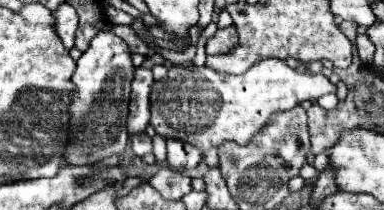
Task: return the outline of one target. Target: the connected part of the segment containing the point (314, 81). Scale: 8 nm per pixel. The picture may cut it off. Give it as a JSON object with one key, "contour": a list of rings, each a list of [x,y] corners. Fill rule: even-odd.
{"contour":[[[263,59],[243,75],[223,75],[205,67],[175,65],[151,89],[151,125],[157,135],[177,139],[207,151],[223,141],[247,145],[277,111],[289,111],[305,99],[335,93],[337,87],[325,77],[291,69],[281,59]]]}

